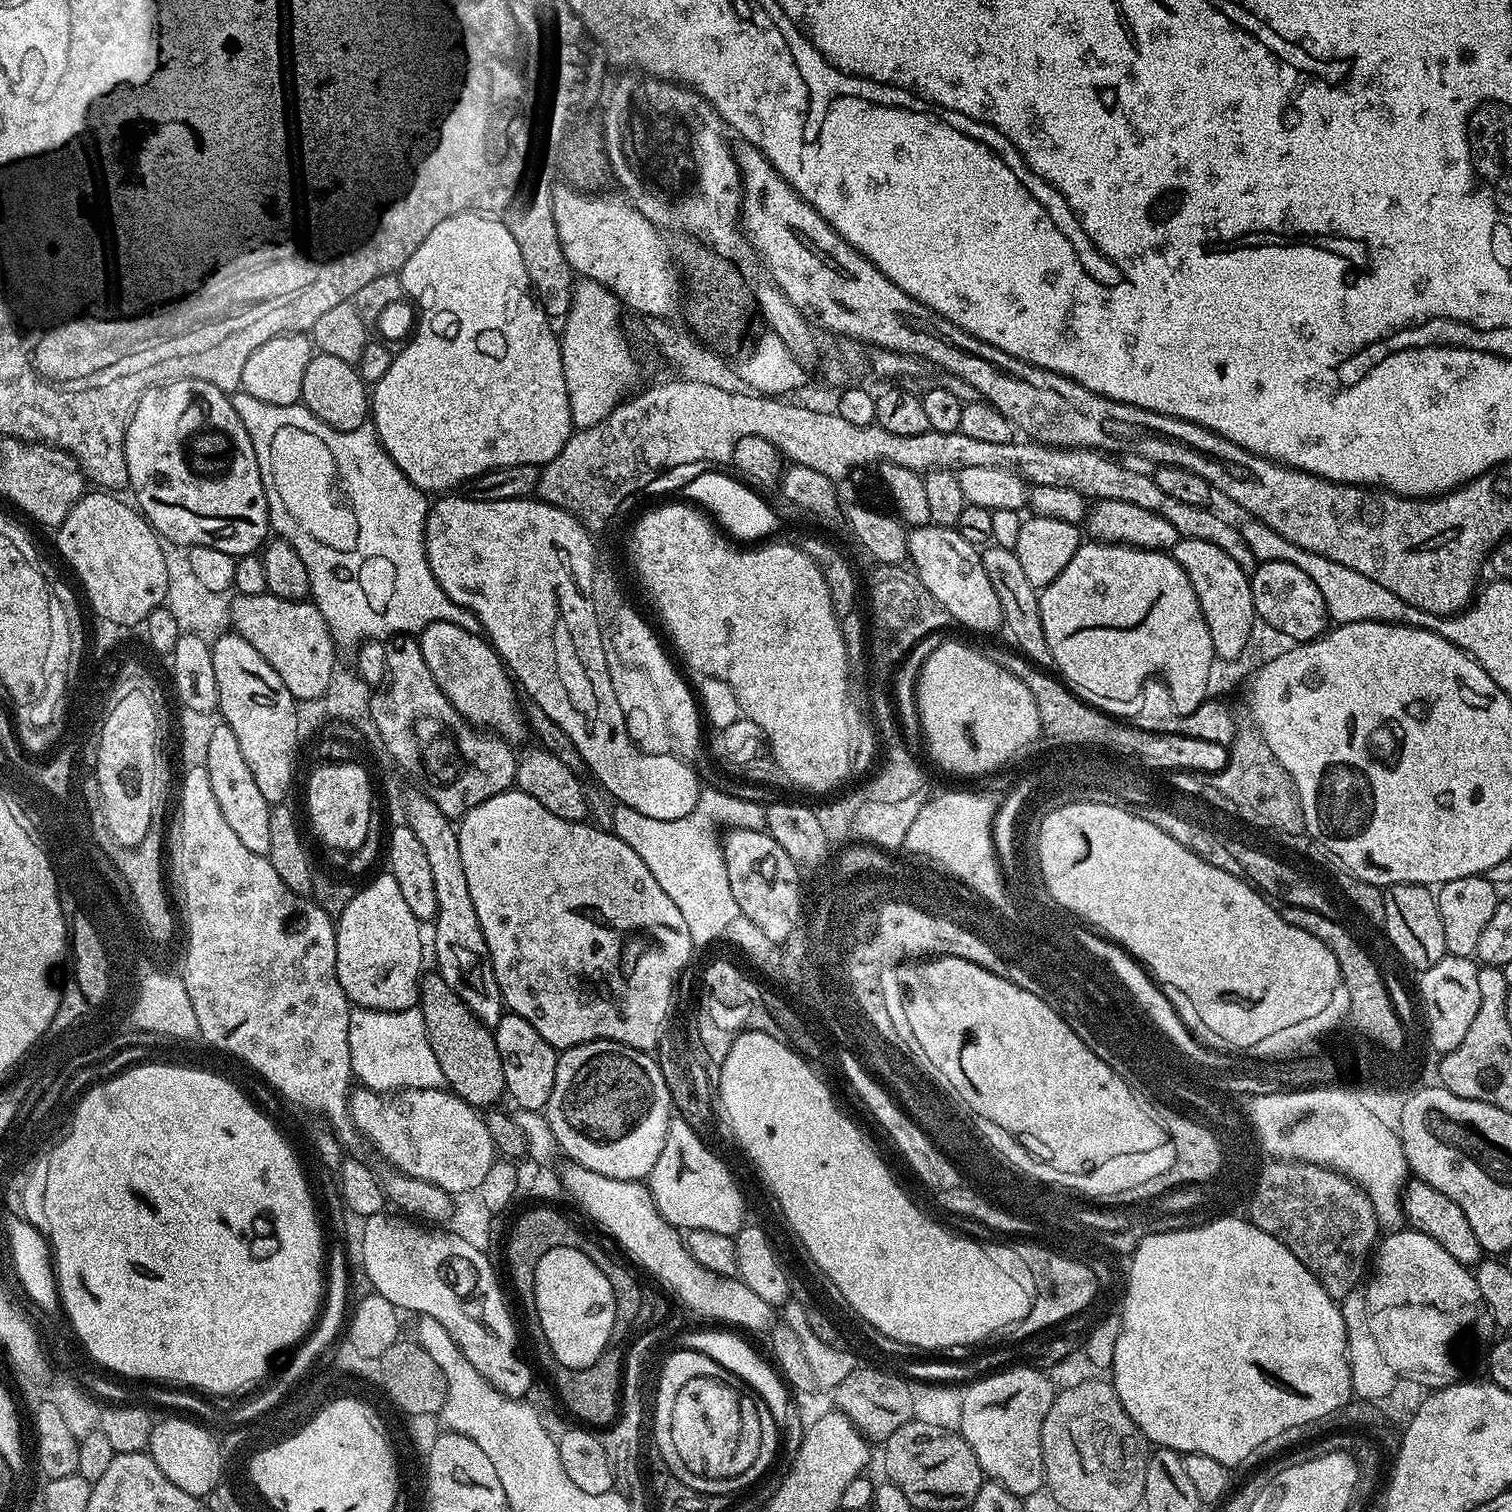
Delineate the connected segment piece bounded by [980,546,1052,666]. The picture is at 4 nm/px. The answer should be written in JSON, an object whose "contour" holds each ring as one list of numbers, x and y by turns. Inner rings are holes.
{"contour":[[988,546,983,549,980,561,986,570,986,578,990,578,990,586,994,586,994,594,998,594,998,606,1002,606,1004,619,1003,627,1008,628,1013,642,1017,644,1015,647,1031,663,1037,666,1051,665,1050,646,1046,646,1046,633,1042,631,1038,589,1030,586,1026,573,1022,571,1022,562,1018,562,1015,551,1011,548]]}

